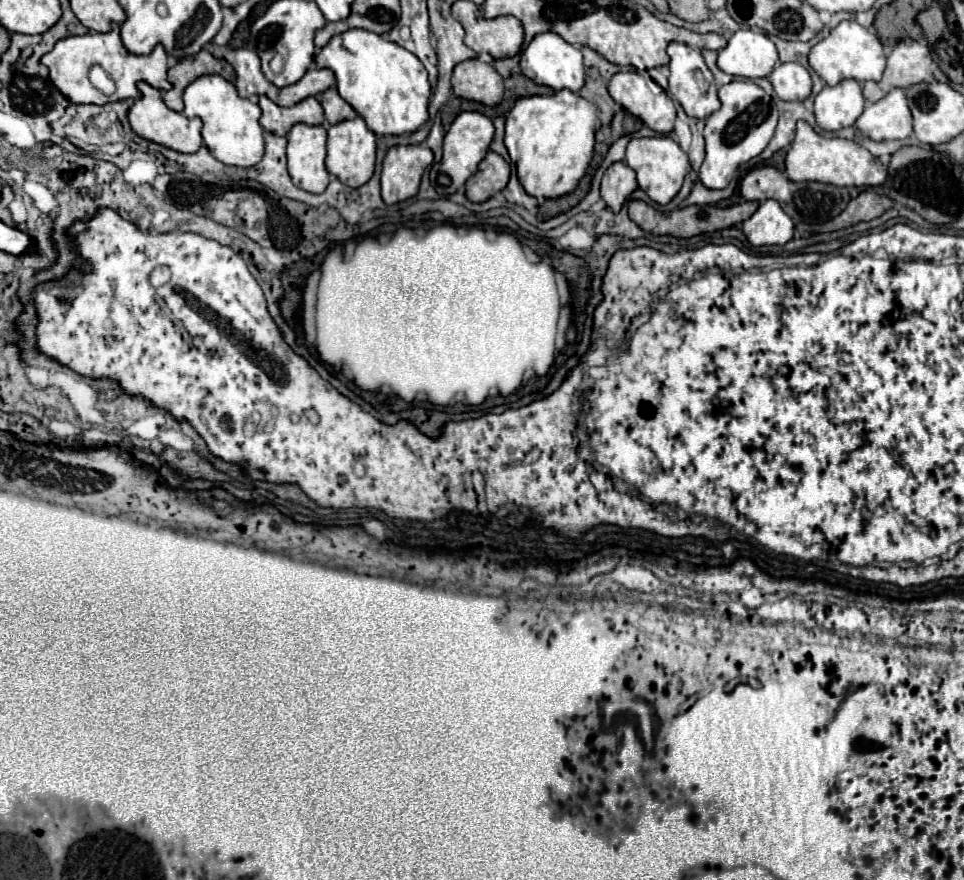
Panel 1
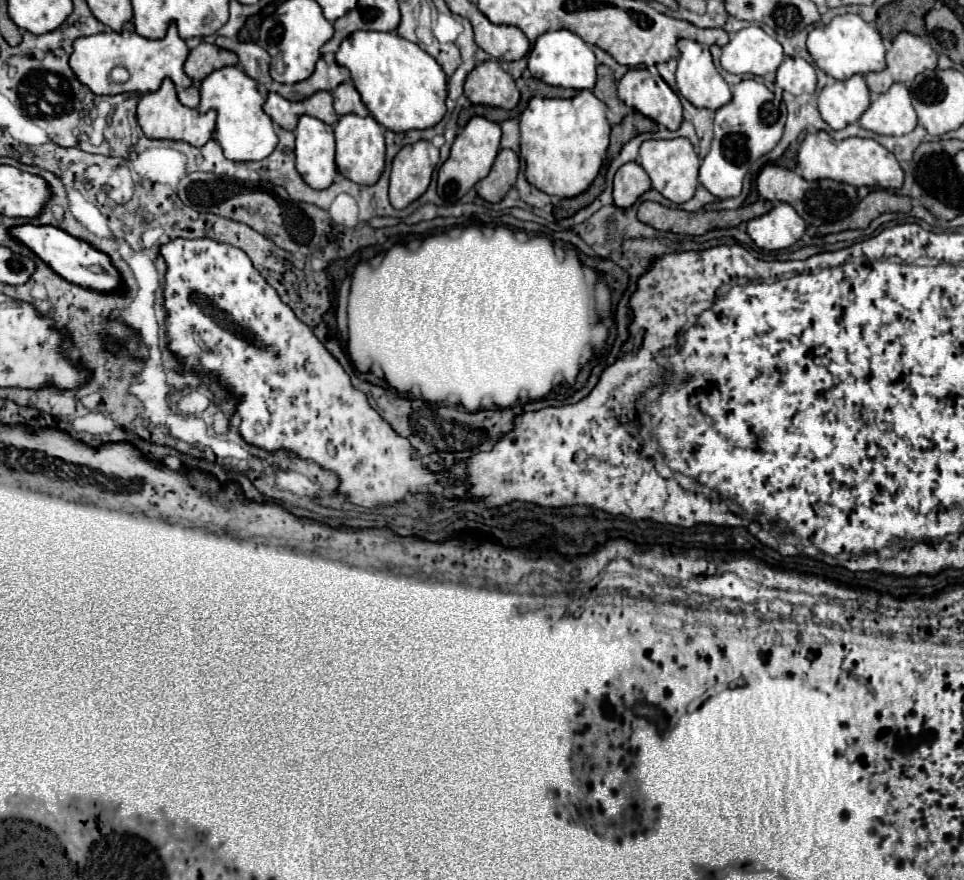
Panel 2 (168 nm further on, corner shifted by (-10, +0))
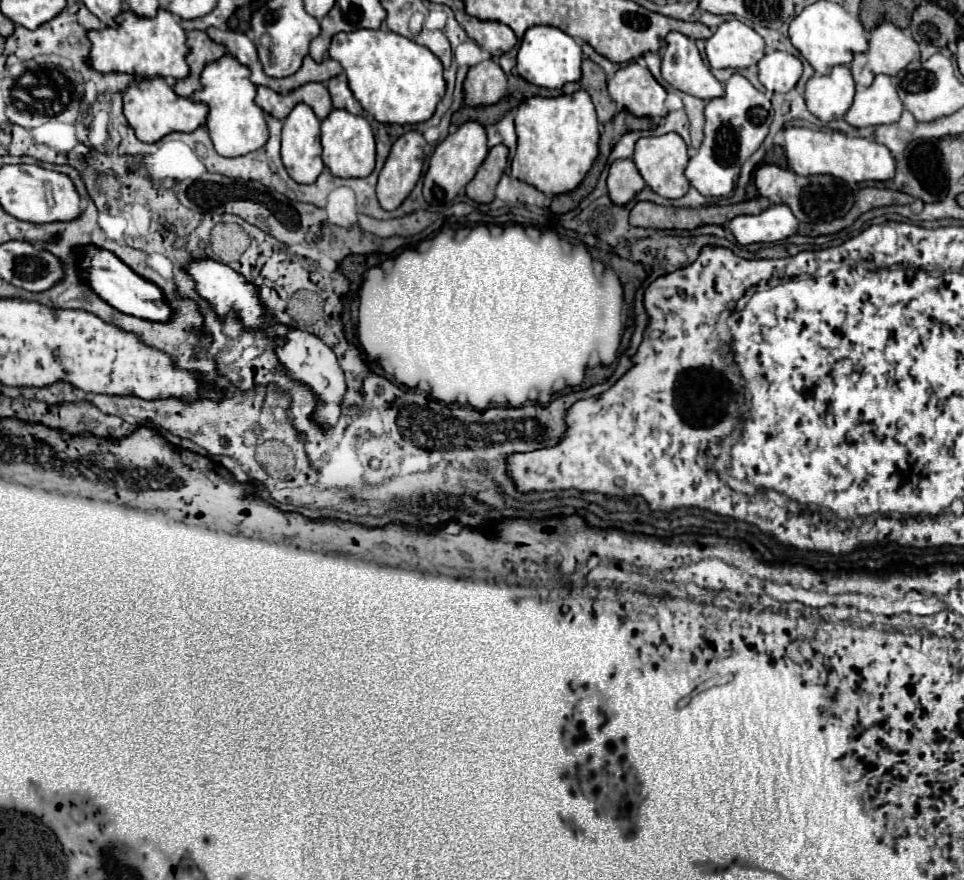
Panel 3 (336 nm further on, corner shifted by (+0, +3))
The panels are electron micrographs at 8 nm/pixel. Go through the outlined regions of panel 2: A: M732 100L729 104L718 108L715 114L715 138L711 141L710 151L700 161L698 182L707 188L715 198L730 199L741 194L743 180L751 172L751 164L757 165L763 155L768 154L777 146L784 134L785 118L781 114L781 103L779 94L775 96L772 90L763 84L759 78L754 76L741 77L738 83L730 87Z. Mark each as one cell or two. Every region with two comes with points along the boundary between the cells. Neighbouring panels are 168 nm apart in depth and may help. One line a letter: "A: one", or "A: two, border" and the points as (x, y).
A: one

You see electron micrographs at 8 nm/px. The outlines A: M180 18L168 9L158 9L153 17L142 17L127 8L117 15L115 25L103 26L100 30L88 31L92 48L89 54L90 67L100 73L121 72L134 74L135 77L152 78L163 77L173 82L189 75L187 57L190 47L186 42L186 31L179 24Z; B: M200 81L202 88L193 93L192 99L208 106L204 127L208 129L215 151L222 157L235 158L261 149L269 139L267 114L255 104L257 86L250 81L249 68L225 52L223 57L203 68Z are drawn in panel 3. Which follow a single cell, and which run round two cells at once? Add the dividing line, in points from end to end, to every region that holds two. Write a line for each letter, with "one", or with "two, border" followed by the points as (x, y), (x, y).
A: one
B: one

